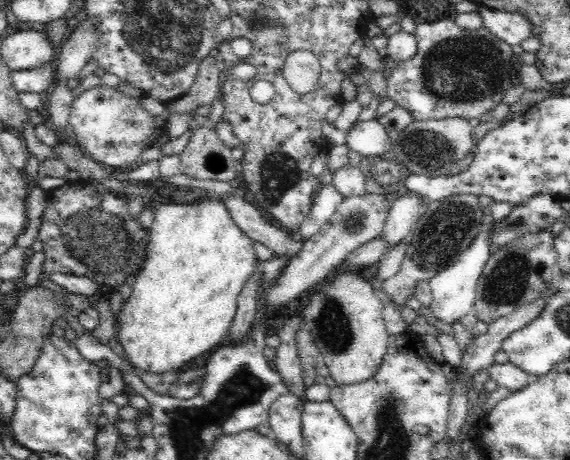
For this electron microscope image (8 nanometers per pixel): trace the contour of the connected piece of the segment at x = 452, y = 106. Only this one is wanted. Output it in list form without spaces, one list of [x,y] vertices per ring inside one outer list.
[[[438,19],[434,22],[417,24],[417,53],[407,61],[400,61],[392,74],[387,78],[388,98],[392,98],[400,106],[412,114],[414,120],[448,119],[461,117],[465,120],[479,118],[487,110],[494,110],[506,90],[512,84],[512,47],[496,38],[486,27],[478,29],[462,29],[451,19]]]

